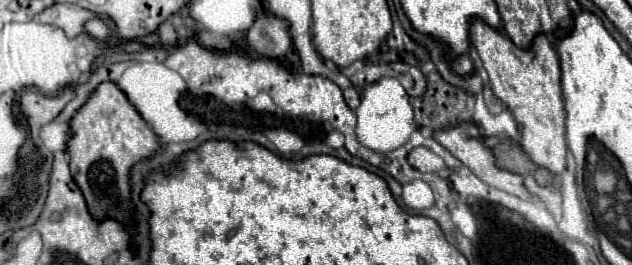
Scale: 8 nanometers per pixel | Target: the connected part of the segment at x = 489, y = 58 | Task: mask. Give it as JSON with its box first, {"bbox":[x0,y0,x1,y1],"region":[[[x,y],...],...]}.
{"bbox":[471,21,567,175],"region":[[[473,21],[471,43],[477,49],[491,79],[491,91],[501,103],[507,105],[517,125],[521,127],[523,151],[537,167],[561,175],[567,169],[565,107],[561,95],[561,65],[549,37],[537,35],[533,47],[529,51],[523,51],[501,31],[485,25],[483,21]]]}

